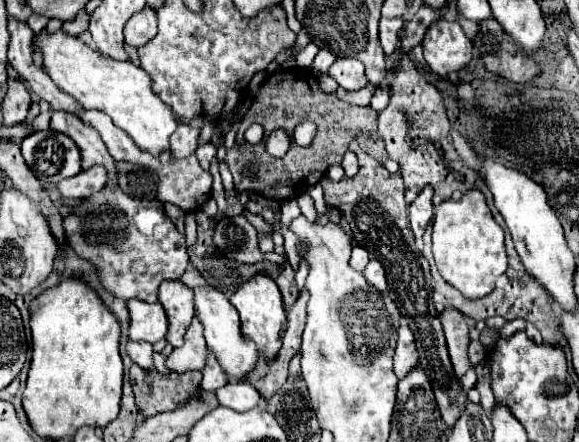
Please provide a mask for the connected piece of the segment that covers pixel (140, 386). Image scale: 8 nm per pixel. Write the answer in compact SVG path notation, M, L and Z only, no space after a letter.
M136 364L130 368L130 384L136 396L136 406L144 418L150 418L158 412L176 410L182 402L196 394L200 380L202 372L198 370L186 374L160 374L156 368L142 370Z

